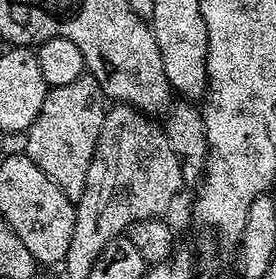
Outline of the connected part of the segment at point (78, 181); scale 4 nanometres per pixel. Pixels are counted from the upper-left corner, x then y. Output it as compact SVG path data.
M84 73L70 85L50 88L41 105L41 113L37 113L33 125L25 132L27 138L25 154L33 160L37 169L41 169L41 173L45 173L45 177L49 177L49 181L53 181L53 185L57 185L57 189L61 189L61 193L65 193L65 197L69 197L69 201L73 204L78 204L81 193L85 193L85 177L89 177L89 165L93 161L93 153L101 137L103 121L107 118L108 108L103 107L103 103L105 104L105 96L101 85L89 73Z

